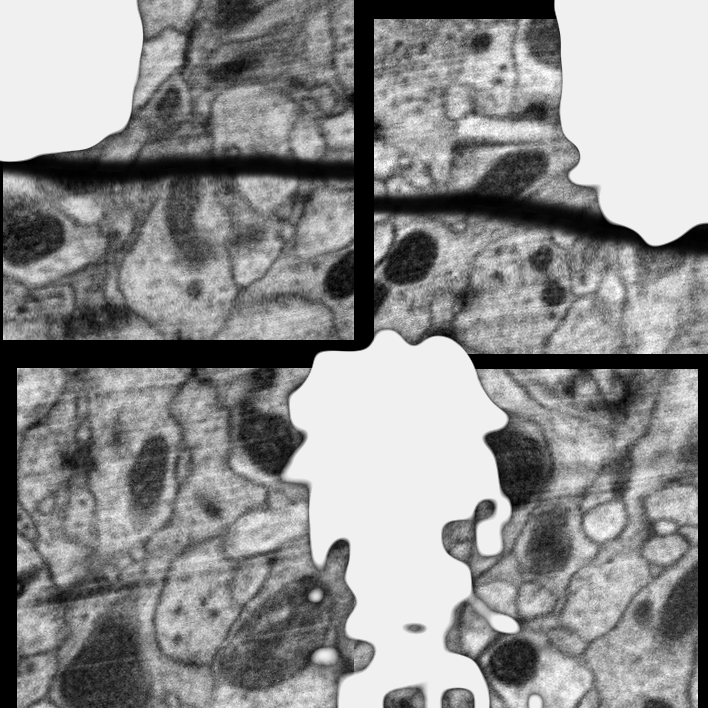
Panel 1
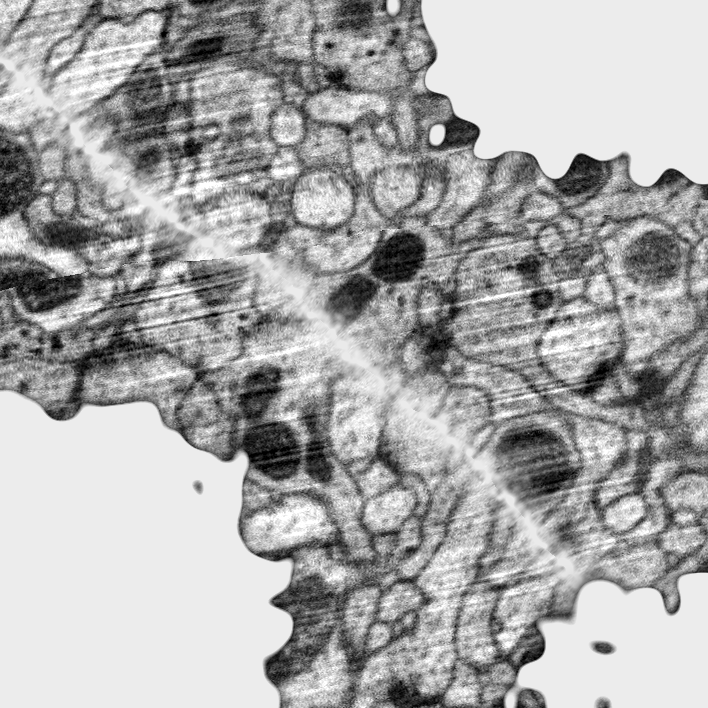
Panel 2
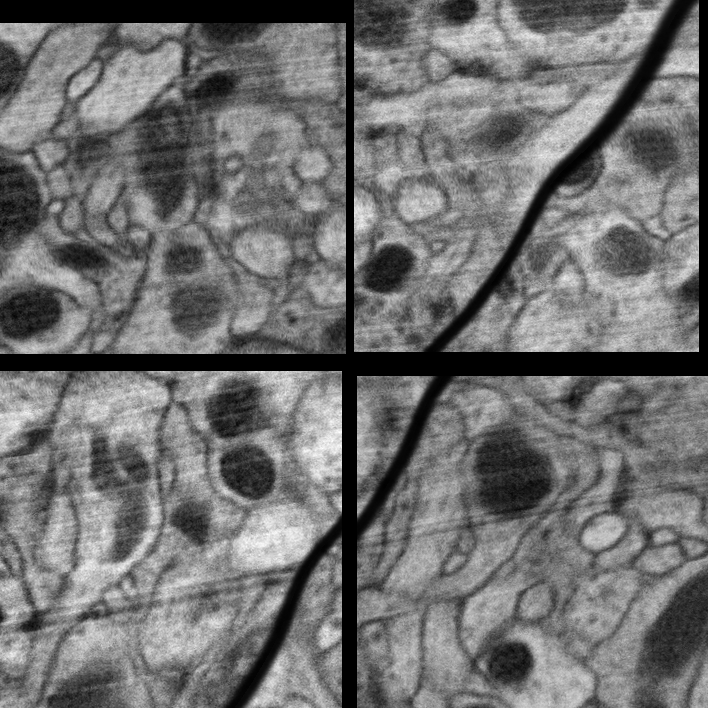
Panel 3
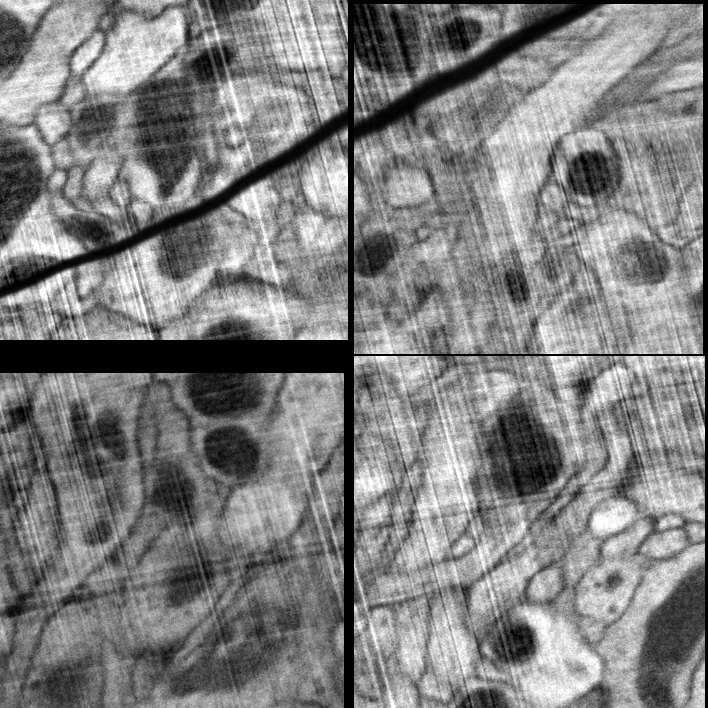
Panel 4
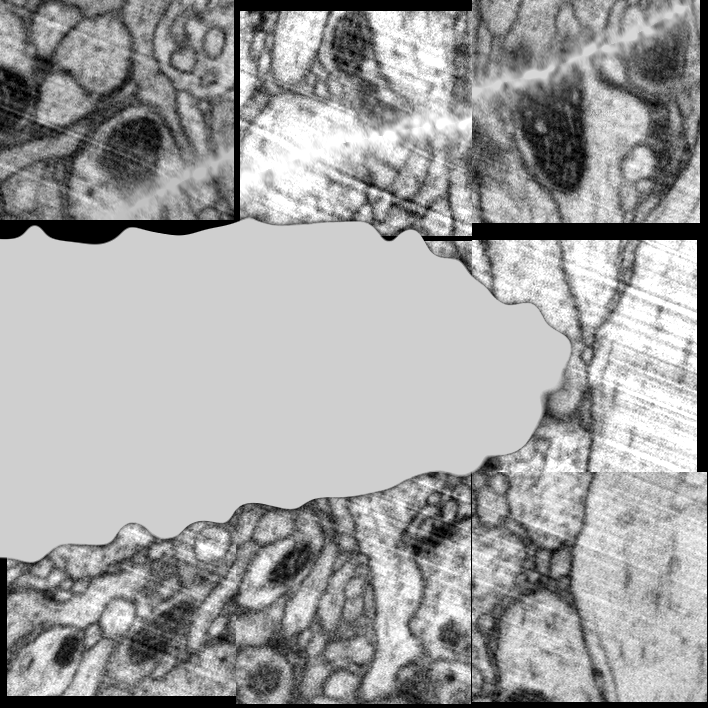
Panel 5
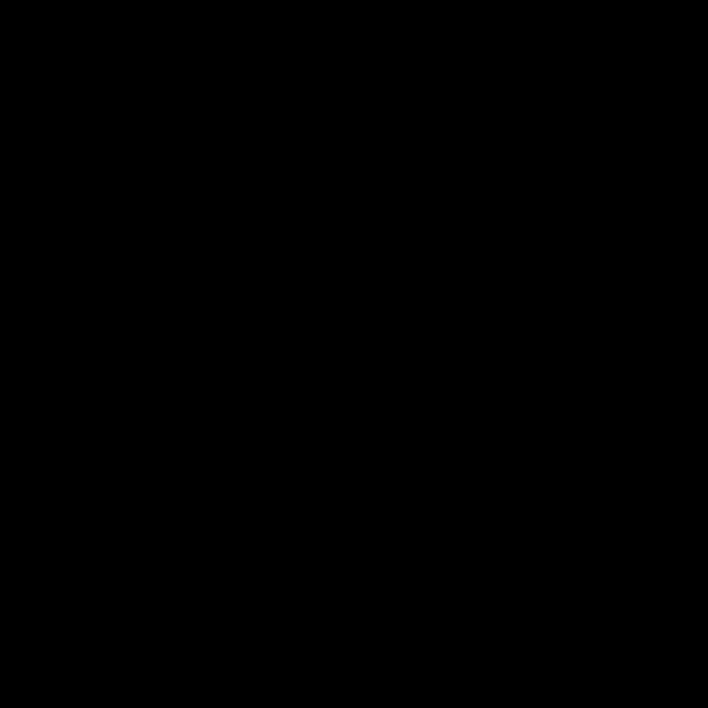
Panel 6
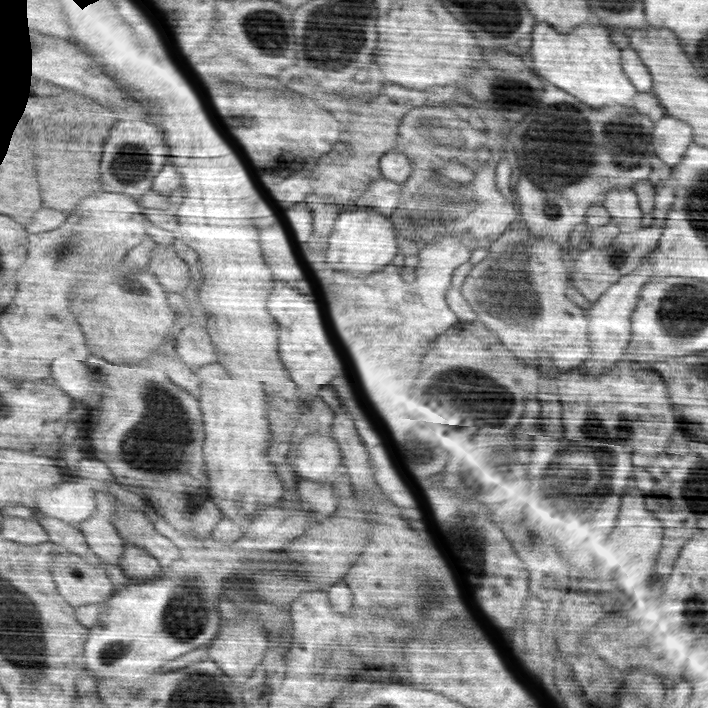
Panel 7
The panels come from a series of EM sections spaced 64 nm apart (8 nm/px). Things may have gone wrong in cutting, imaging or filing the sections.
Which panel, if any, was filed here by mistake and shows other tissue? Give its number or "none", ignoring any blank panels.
5

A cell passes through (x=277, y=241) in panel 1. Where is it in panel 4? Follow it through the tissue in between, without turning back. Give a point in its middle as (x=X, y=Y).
(x=242, y=240)

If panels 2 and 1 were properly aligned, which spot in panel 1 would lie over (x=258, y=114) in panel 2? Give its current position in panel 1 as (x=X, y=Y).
(x=279, y=137)

